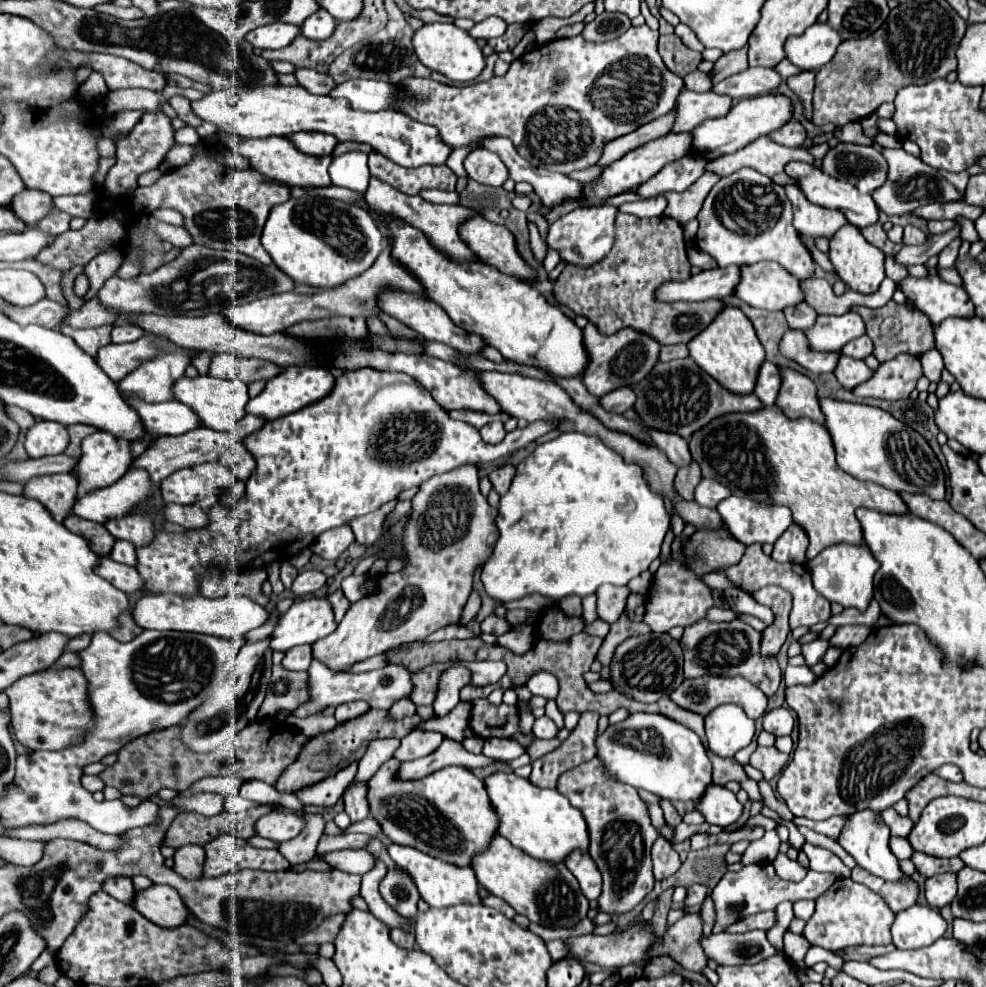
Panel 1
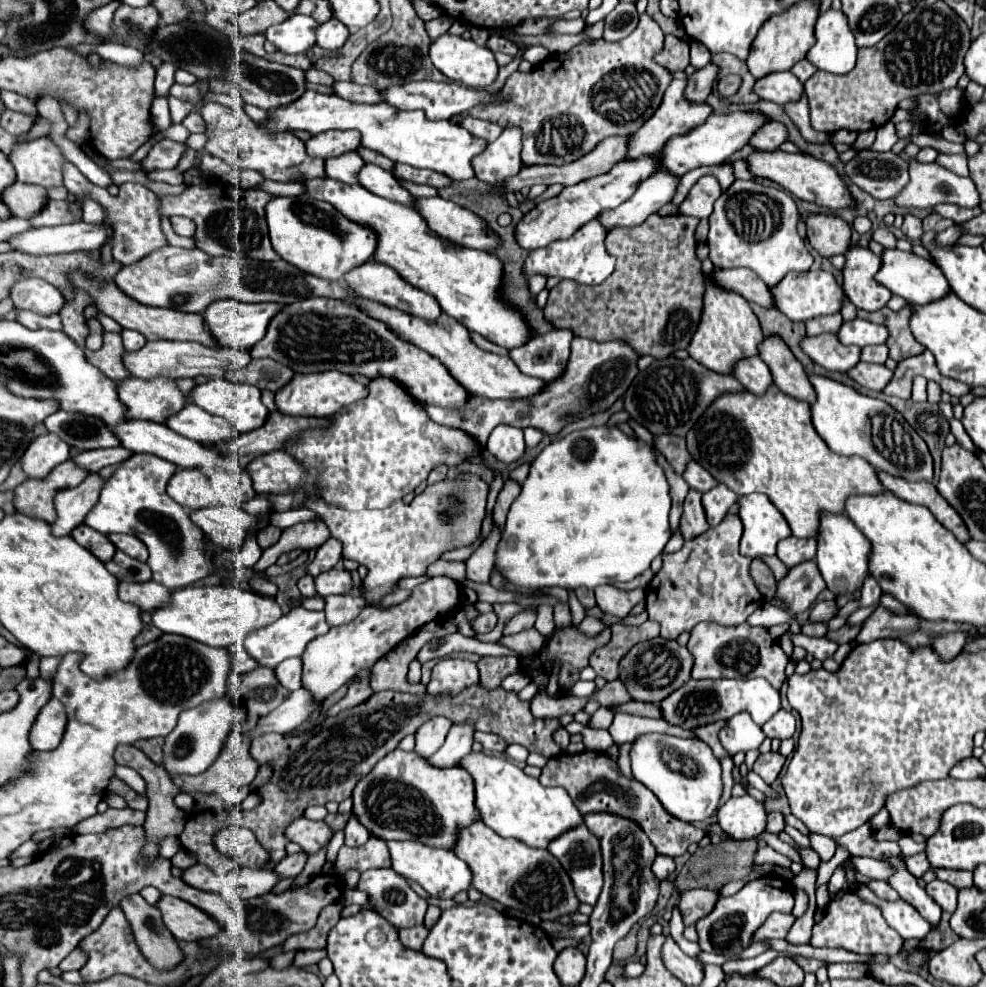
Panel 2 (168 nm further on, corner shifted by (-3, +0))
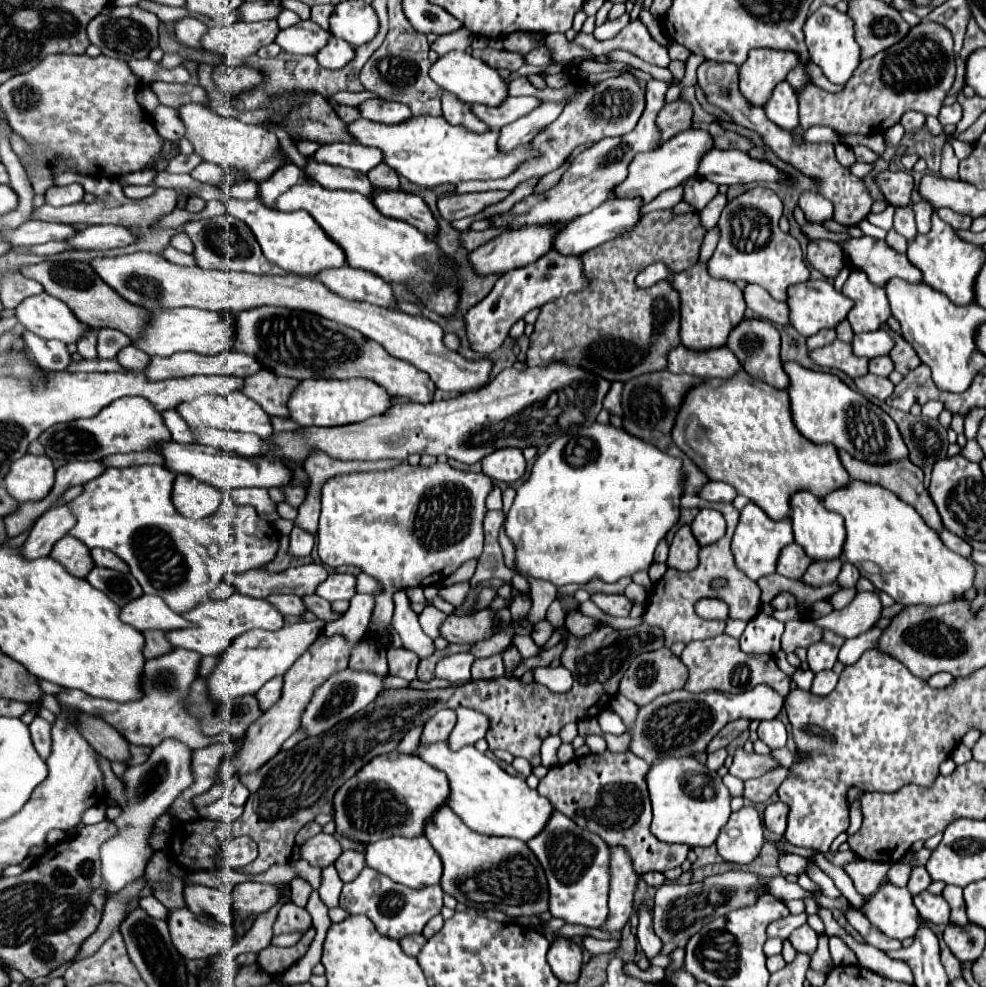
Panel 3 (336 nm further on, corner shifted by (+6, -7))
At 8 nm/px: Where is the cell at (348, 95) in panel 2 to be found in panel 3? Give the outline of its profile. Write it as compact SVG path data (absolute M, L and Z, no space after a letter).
M368 99L358 107L358 111L362 113L364 119L374 123L402 123L404 119L414 117L406 105L384 99Z

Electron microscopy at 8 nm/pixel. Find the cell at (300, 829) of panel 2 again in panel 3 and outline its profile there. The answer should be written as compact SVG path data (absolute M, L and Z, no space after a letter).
M318 833L316 837L308 839L300 847L300 853L302 853L302 859L306 859L310 865L328 867L342 855L342 847L332 835Z

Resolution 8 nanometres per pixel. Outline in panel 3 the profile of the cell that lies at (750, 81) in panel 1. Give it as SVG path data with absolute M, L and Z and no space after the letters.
M786 81L776 85L764 111L768 119L784 131L794 131L798 127L798 97Z

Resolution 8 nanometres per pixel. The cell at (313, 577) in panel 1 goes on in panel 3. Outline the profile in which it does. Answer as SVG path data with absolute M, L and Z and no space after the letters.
M332 573L328 579L316 589L316 595L336 601L336 599L352 599L356 595L356 575L348 573Z

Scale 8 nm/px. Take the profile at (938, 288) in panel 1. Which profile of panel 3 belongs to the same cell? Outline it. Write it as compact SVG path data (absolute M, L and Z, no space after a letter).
M864 235L858 239L848 239L846 243L840 243L840 247L852 267L864 271L878 287L884 287L892 277L902 277L910 283L922 281L920 271L908 261L908 257L888 247L884 239Z

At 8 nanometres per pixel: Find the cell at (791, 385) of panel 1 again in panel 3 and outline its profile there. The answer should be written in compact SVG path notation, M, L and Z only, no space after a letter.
M742 319L736 327L736 331L732 331L728 335L728 343L726 347L738 357L742 369L760 379L766 381L768 385L776 387L776 389L786 389L788 387L788 375L784 375L782 369L782 361L780 361L780 333L776 331L776 327L770 321L764 319Z

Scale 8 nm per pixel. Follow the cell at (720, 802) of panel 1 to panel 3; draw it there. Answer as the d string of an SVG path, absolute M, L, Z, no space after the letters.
M742 807L740 811L732 813L716 841L720 857L738 865L752 863L760 855L762 845L762 823L754 807Z

